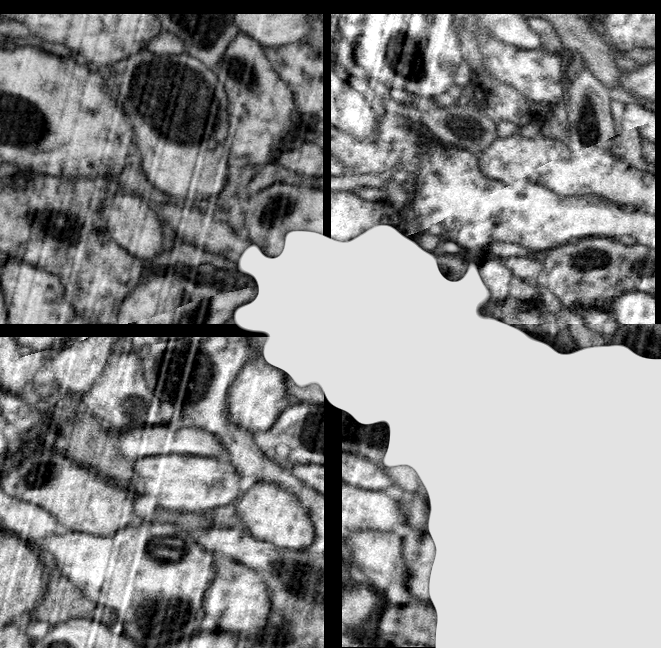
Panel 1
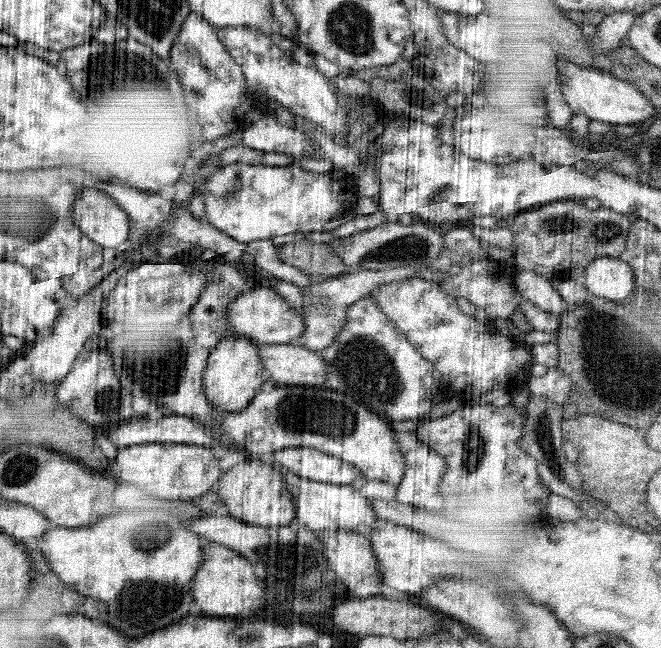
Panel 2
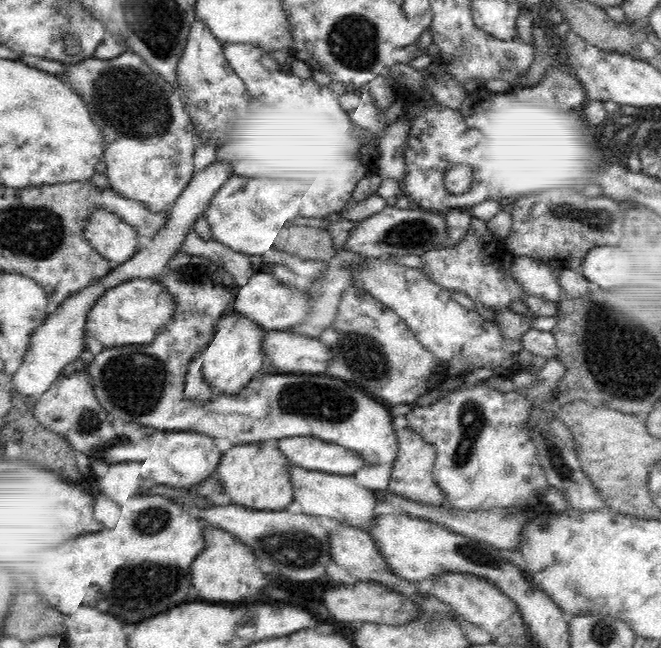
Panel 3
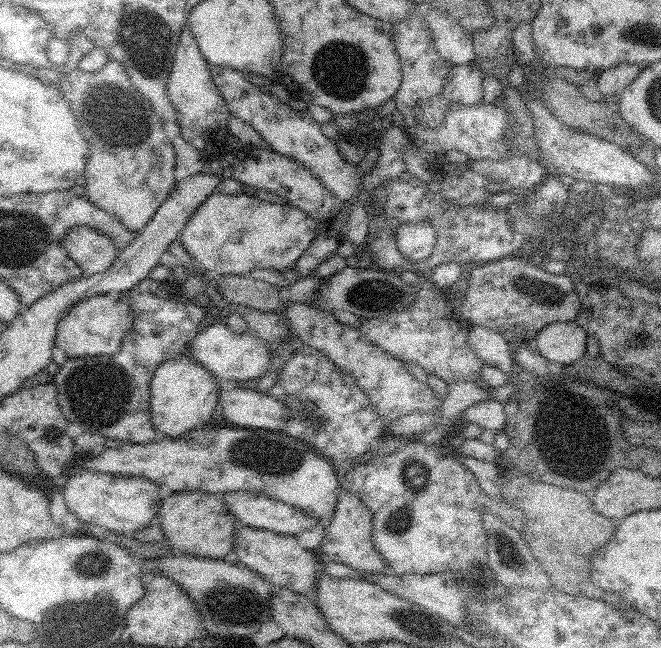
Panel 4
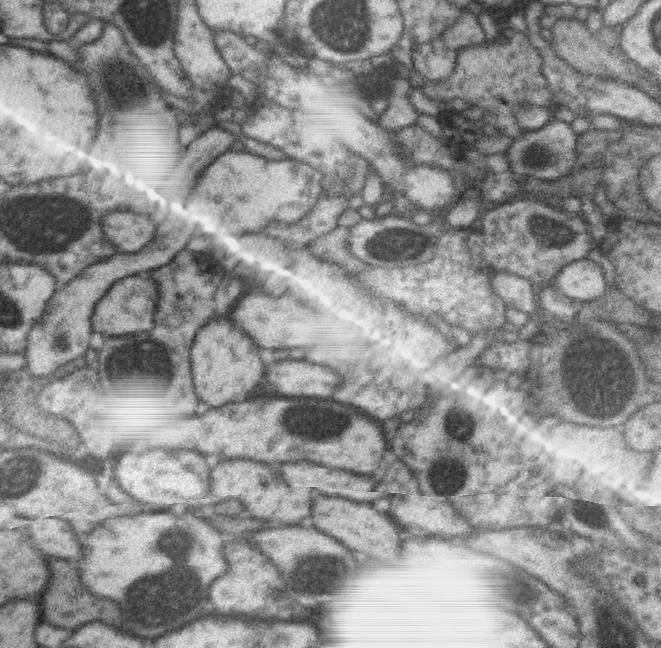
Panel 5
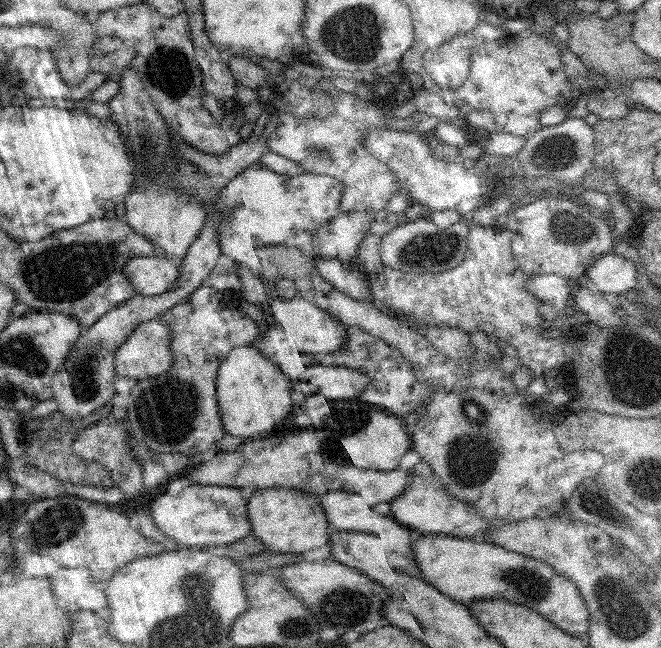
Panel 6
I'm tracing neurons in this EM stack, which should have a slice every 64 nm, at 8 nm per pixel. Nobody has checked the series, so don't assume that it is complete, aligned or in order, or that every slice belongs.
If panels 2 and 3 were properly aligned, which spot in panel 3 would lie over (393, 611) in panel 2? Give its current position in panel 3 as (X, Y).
(389, 598)

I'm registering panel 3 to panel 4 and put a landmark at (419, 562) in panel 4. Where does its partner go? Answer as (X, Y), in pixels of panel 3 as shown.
(481, 496)

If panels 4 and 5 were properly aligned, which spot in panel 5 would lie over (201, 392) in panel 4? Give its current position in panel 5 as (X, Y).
(241, 363)

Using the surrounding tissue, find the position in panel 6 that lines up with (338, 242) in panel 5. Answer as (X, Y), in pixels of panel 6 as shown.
(364, 251)

